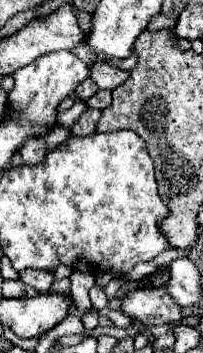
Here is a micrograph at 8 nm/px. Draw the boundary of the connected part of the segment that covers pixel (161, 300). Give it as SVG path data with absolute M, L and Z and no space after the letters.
M167 289L129 291L123 301L123 313L139 319L143 325L165 325L183 319L183 307L171 301Z

